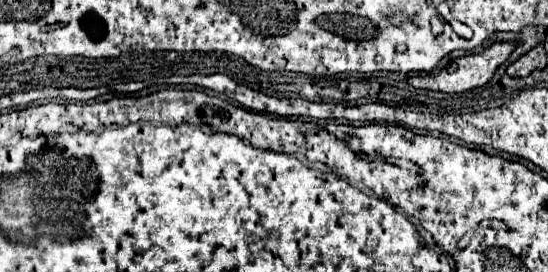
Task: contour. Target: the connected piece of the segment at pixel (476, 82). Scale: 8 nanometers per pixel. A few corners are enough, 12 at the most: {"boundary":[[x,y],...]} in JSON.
{"boundary":[[495,42],[439,74],[413,76],[413,88],[465,92],[485,86],[513,44]]}

